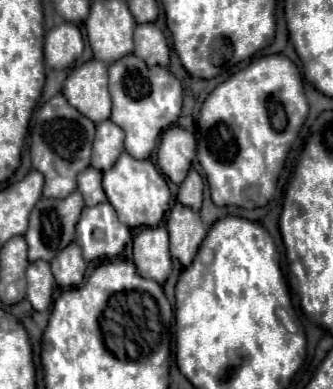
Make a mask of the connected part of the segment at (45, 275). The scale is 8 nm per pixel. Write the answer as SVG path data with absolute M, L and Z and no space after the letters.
M34 261L26 269L26 297L32 303L36 311L46 311L52 303L52 291L54 291L54 277L50 273L48 261Z

